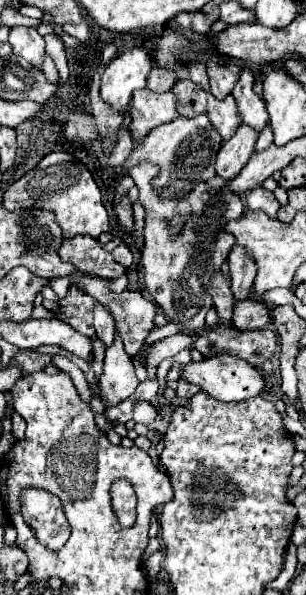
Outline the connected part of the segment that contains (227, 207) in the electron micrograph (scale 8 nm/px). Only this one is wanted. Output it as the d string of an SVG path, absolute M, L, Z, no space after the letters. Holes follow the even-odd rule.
M139 165L135 169L131 169L131 177L139 189L139 203L145 209L145 247L143 247L143 257L141 257L141 265L143 265L143 279L145 279L145 289L149 291L149 295L153 297L153 301L161 307L161 311L165 313L165 317L171 323L177 323L181 327L183 333L193 333L197 329L203 327L205 323L205 313L211 309L213 301L211 295L207 293L207 283L209 279L215 275L215 271L219 271L223 259L227 257L227 253L231 251L231 247L235 245L233 237L229 233L223 233L223 225L231 219L239 219L245 211L241 197L235 195L209 195L207 193L207 185L199 183L195 187L195 191L187 193L187 197L175 201L175 199L161 199L159 193L155 193L155 189L151 189L151 179L155 177L157 169L155 165ZM171 217L185 217L187 225L183 227L183 233L175 239L169 237L169 221Z

